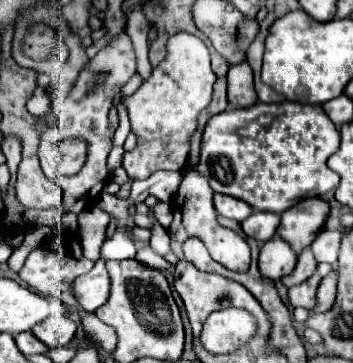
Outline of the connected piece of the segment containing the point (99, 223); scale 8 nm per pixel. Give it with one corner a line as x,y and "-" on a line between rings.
99,206
85,208
79,214
79,234
81,234
83,254
93,262
99,258
99,248
105,242
107,224
109,218
107,214
103,214
103,210
99,210

